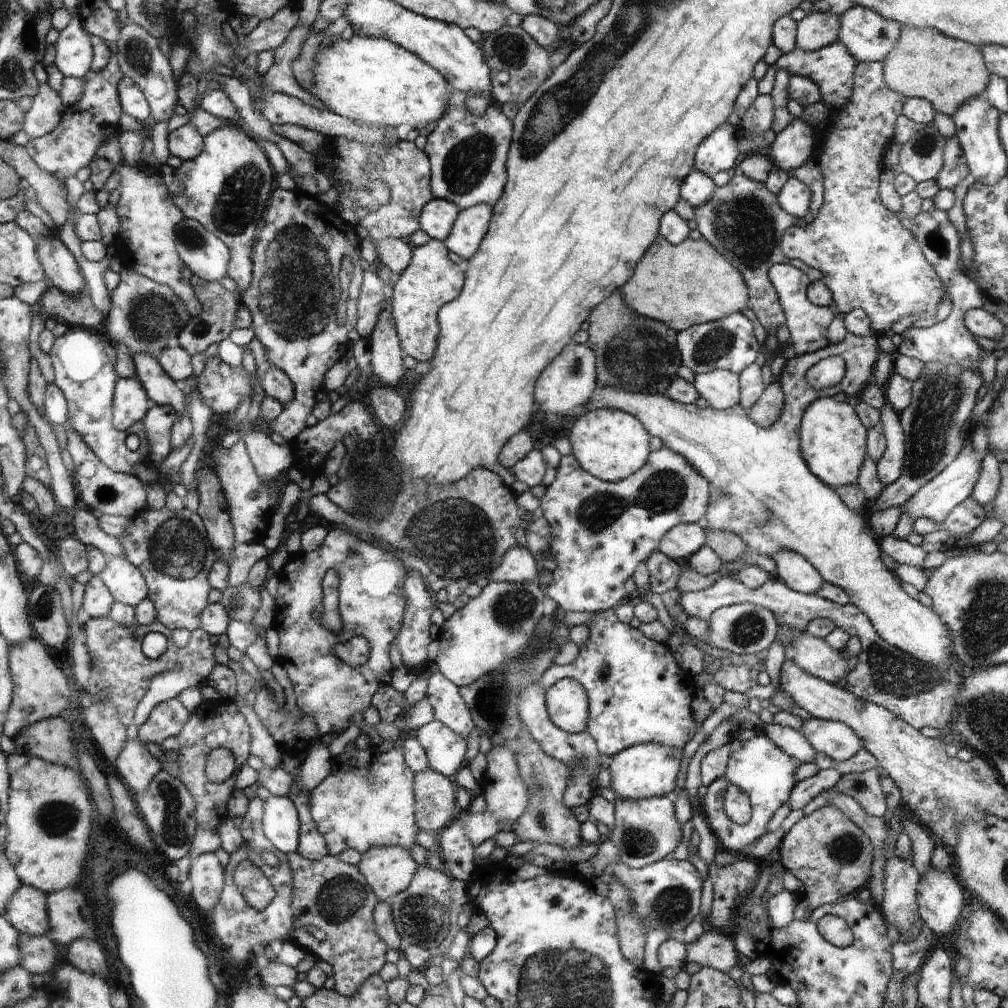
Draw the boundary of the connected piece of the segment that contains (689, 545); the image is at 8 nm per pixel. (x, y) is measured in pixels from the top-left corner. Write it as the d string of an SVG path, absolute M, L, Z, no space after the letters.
M702 523L678 524L664 538L658 550L668 558L692 558L707 544L708 534Z

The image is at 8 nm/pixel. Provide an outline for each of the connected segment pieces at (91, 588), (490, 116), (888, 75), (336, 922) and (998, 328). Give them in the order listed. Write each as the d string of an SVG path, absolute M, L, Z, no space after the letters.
M102 575L95 577L87 584L84 608L92 618L110 617L116 597L106 584Z
M492 103L482 116L474 116L462 106L449 106L436 128L428 136L425 154L431 167L430 187L433 198L454 202L458 208L477 207L478 204L490 204L494 207L501 201L506 185L506 160L512 139L512 120L501 111L501 106Z
M905 27L899 46L883 62L884 79L891 90L907 99L929 100L936 113L952 117L970 99L984 94L991 75L984 61L974 44L949 38L929 27Z
M297 850L288 854L292 872L293 926L290 941L324 960L333 968L335 990L351 997L365 980L378 974L386 962L388 948L376 932L374 918L378 897L366 884L358 866L346 864L340 856L326 855L322 860L308 860Z
M970 309L964 316L966 328L979 341L991 346L1002 339L1005 326L994 315L981 309Z

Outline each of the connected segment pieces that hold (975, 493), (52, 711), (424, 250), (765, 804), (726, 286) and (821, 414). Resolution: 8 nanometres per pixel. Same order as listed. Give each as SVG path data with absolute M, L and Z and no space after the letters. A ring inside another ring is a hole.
M987 452L981 461L980 476L973 484L970 499L975 500L979 505L986 506L994 500L996 492L999 491L1001 474L999 460L992 453Z
M34 638L34 640L13 645L9 657L17 687L15 688L13 706L5 726L5 734L16 740L33 724L63 715L64 710L70 704L72 688L70 688L70 682L68 682L64 670L54 662L54 658L50 656L48 647L44 646L42 640Z
M432 239L424 246L413 245L410 264L396 278L389 304L398 336L401 336L402 350L417 362L433 359L439 336L438 310L458 299L464 285L464 274L458 264L448 258L448 246L444 244L444 241Z
M753 729L737 732L730 742L730 748L724 776L717 778L705 788L706 793L701 804L709 828L716 838L722 840L725 850L740 855L743 854L746 846L766 834L768 823L774 816L774 812L786 804L788 796L791 795L790 792L793 792L793 788L797 786L796 768L798 768L798 764L794 764L788 753L774 744L770 737L758 734ZM728 784L739 786L748 795L751 802L751 819L745 825L732 822L725 813L723 800Z
M658 236L652 246L646 250L633 276L619 289L619 292L622 292L625 304L634 312L661 321L678 332L728 318L746 304L746 296L749 296L746 284L740 278L740 272L708 241L686 238L681 244L672 245L662 236Z
M828 397L818 399L810 406L801 423L801 452L805 456L805 461L812 472L834 490L846 485L857 485L861 468L868 457L868 430L856 414L847 402L836 402L832 397Z

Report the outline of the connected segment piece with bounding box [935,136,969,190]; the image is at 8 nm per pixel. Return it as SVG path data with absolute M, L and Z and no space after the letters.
M956 136L946 139L944 157L944 166L935 181L940 189L954 190L956 184L969 173L965 152Z

